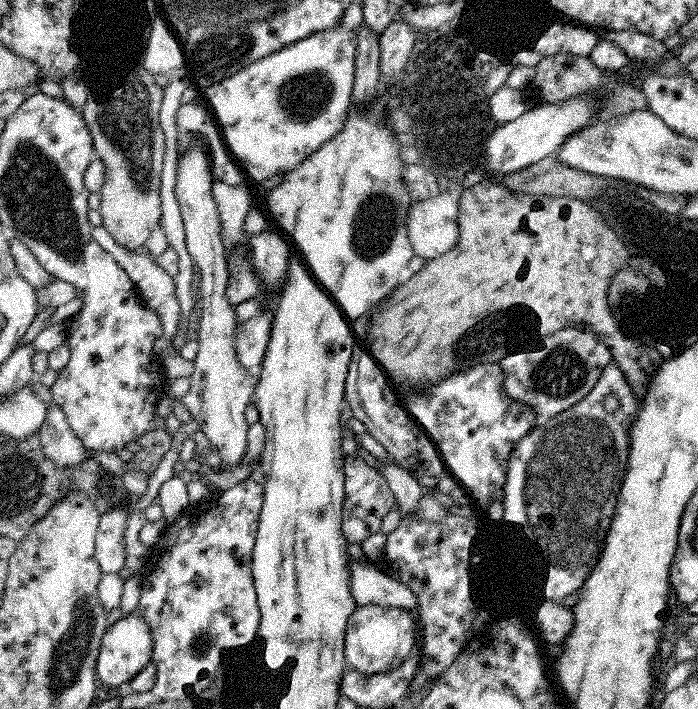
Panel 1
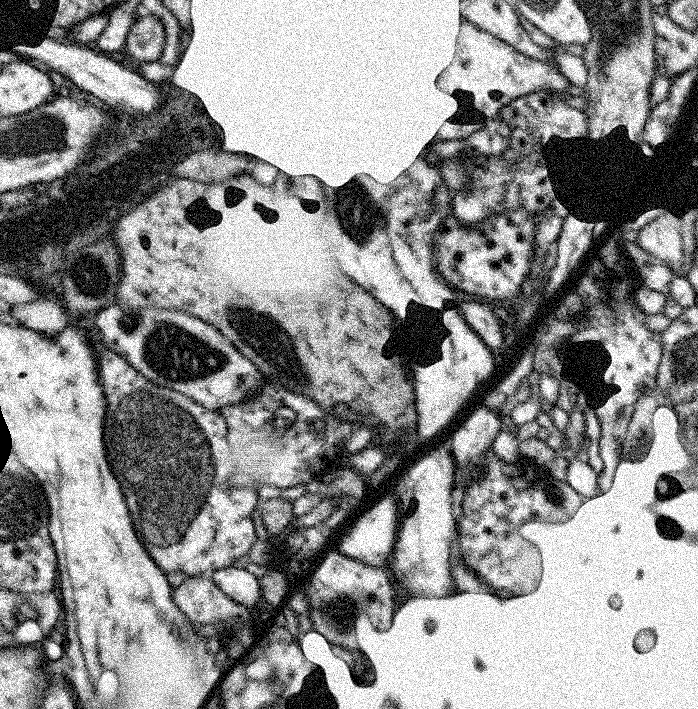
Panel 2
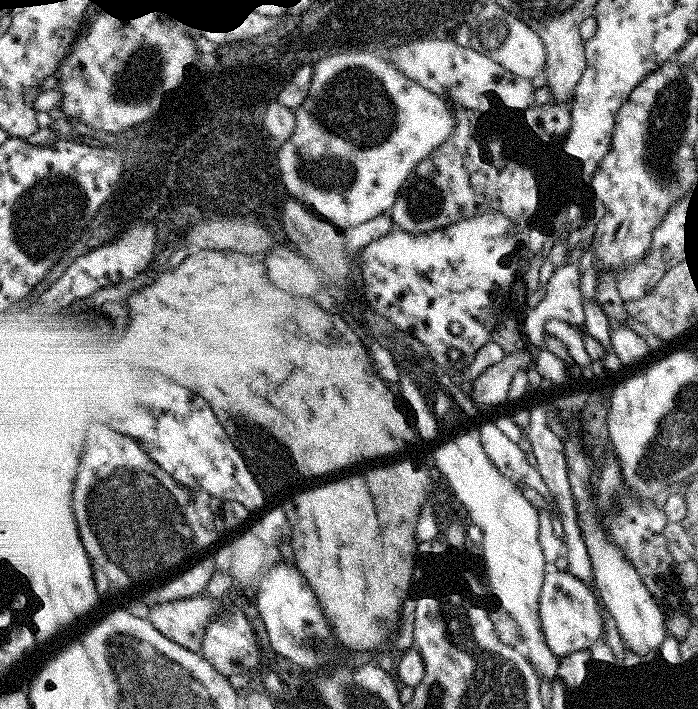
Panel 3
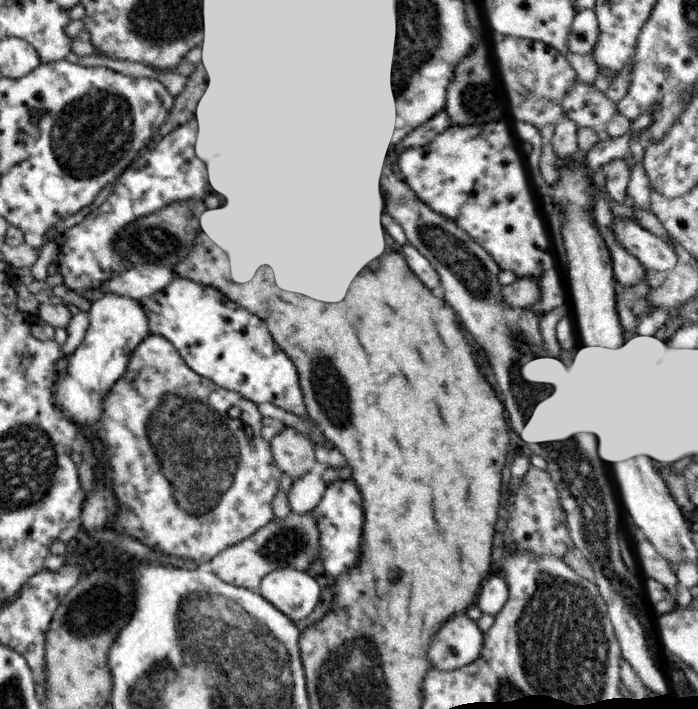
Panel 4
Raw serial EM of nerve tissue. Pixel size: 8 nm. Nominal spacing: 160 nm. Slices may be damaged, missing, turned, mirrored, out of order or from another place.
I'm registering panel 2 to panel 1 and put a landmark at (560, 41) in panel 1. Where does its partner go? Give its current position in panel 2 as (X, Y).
(140, 18)

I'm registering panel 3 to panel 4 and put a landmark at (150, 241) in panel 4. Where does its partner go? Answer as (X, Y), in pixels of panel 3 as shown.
(108, 325)

